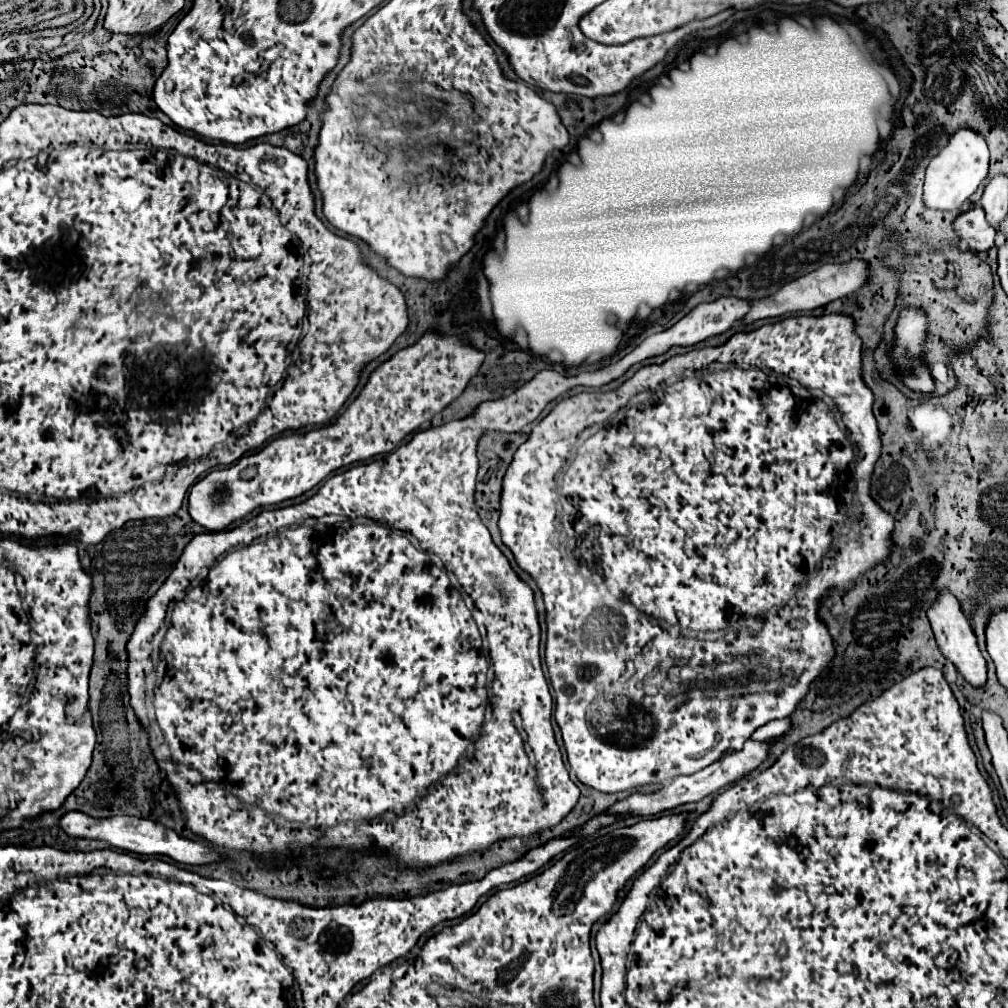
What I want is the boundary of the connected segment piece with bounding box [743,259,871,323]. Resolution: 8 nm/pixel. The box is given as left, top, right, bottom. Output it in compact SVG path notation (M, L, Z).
M851 259L845 263L829 263L823 265L819 269L815 269L813 273L807 273L791 283L787 283L783 289L779 289L775 295L771 295L769 299L759 299L757 303L751 303L751 311L743 317L745 323L751 323L755 319L765 319L765 317L779 317L783 313L793 313L793 311L813 311L817 307L827 305L833 299L845 297L853 291L857 291L859 287L867 285L869 281L869 261L867 259Z

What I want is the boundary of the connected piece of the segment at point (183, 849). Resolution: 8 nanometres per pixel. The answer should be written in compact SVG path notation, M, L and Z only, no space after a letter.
M67 811L59 819L59 827L69 835L77 839L97 839L105 841L121 851L133 851L141 855L167 855L179 863L187 865L201 865L201 863L211 863L217 857L215 851L201 843L193 843L189 839L179 837L175 831L163 827L161 823L155 823L151 819L141 819L141 817L107 817L107 819L95 819L91 815L83 815L81 811Z

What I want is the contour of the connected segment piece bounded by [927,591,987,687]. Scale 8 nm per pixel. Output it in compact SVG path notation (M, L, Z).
M943 591L939 595L937 603L927 611L927 617L931 621L931 627L933 627L933 633L935 633L941 655L957 667L957 671L961 673L961 677L969 685L983 687L983 683L987 683L987 665L985 665L985 659L983 659L983 655L981 655L979 647L977 647L977 639L975 639L975 633L969 627L969 621L961 613L959 601L951 593Z

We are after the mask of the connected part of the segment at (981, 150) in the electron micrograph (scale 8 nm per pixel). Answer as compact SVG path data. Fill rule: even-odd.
M957 129L949 145L931 159L925 175L923 203L927 209L959 209L989 175L989 149L981 135L971 129Z

